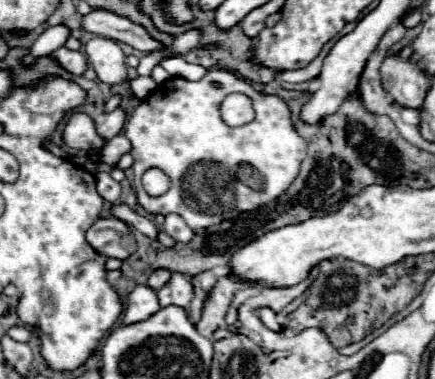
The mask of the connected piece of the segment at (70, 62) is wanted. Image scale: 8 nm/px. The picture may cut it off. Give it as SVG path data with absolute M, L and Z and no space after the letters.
M59 47L57 51L51 53L51 57L55 57L69 73L83 75L87 69L87 57L81 51L71 51L67 47Z

